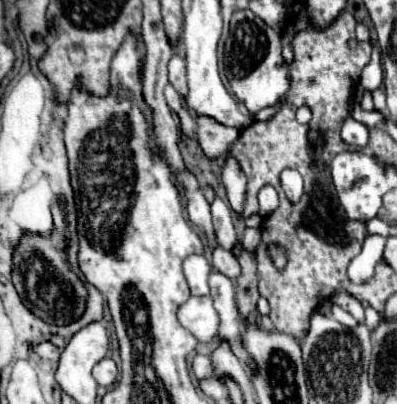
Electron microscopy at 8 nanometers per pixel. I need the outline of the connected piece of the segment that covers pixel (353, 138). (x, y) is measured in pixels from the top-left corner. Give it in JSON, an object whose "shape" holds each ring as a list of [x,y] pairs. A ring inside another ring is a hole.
{"shape":[[[347,118],[345,124],[343,124],[343,128],[341,128],[341,138],[347,144],[351,144],[351,146],[363,148],[369,142],[369,130],[363,124],[357,124],[357,120]]]}

